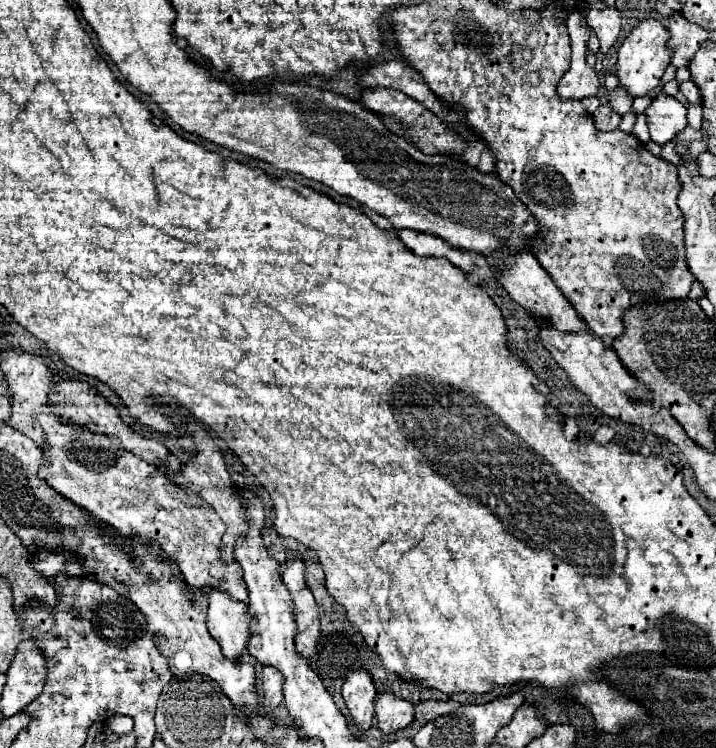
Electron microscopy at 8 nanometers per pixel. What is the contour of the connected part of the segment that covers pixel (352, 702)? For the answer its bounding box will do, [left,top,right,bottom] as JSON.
[342,670,376,732]

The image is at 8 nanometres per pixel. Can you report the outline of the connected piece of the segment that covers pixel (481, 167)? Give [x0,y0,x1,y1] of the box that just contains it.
[476,150,494,174]

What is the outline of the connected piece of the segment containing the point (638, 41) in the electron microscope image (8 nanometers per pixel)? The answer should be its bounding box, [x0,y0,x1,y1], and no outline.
[616,20,672,96]

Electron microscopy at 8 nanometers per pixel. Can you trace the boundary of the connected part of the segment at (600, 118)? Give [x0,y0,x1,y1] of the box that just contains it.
[594,108,622,130]

